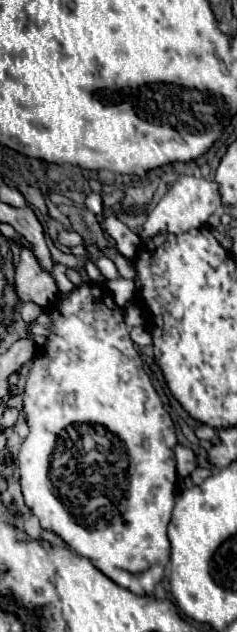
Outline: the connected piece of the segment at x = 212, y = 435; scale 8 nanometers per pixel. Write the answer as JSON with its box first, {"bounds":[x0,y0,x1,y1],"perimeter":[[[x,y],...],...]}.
{"bounds":[195,425,220,444],"perimeter":[[[200,425],[196,430],[195,430],[195,435],[200,439],[200,440],[206,440],[211,442],[212,444],[217,444],[220,442],[216,430],[213,428],[206,426],[206,425]]]}

